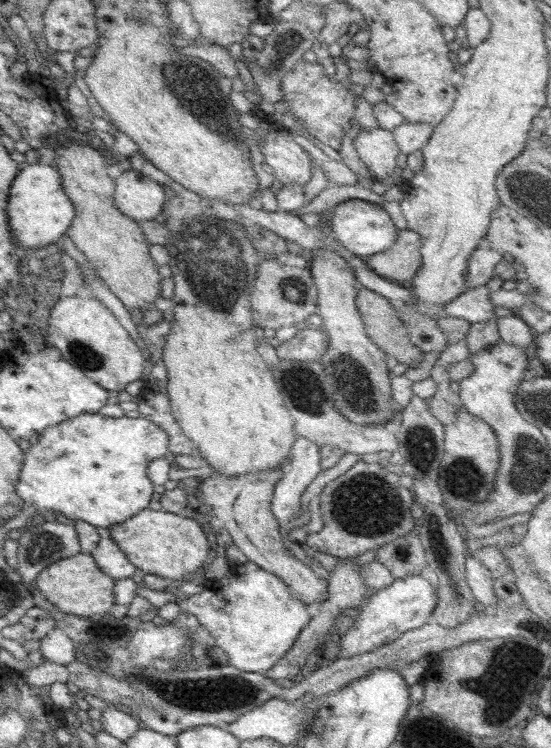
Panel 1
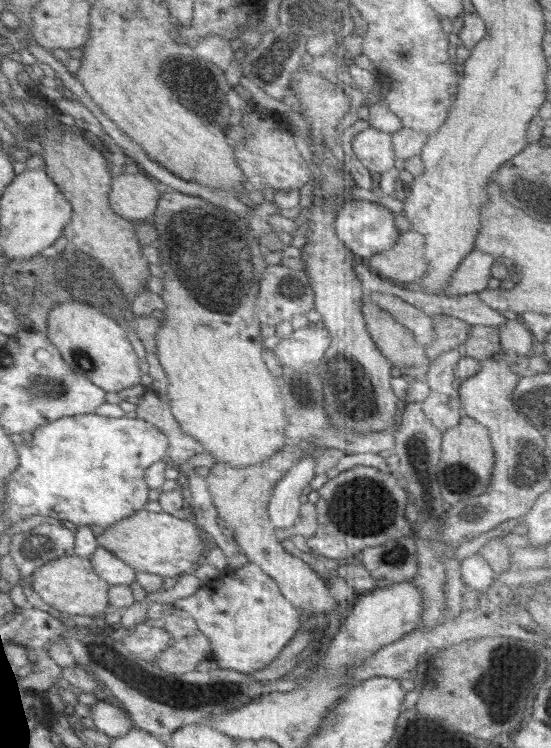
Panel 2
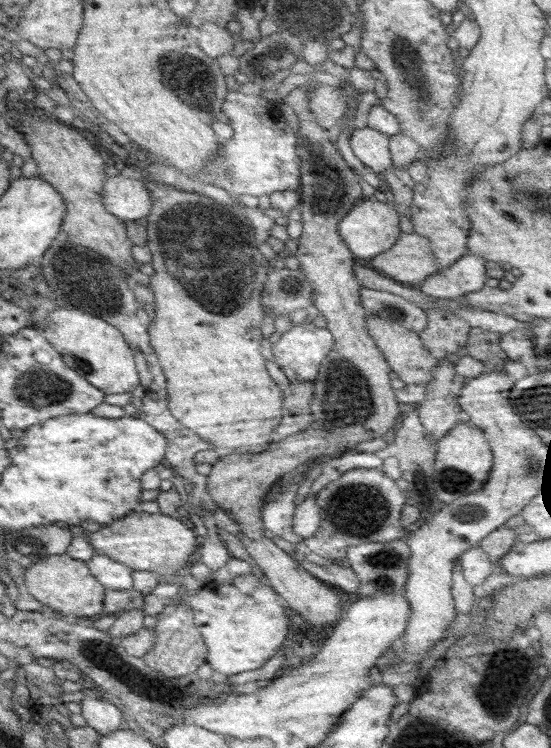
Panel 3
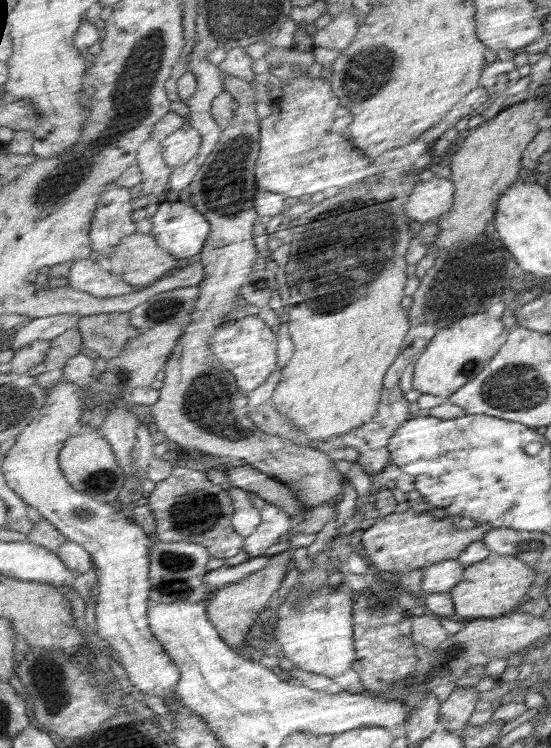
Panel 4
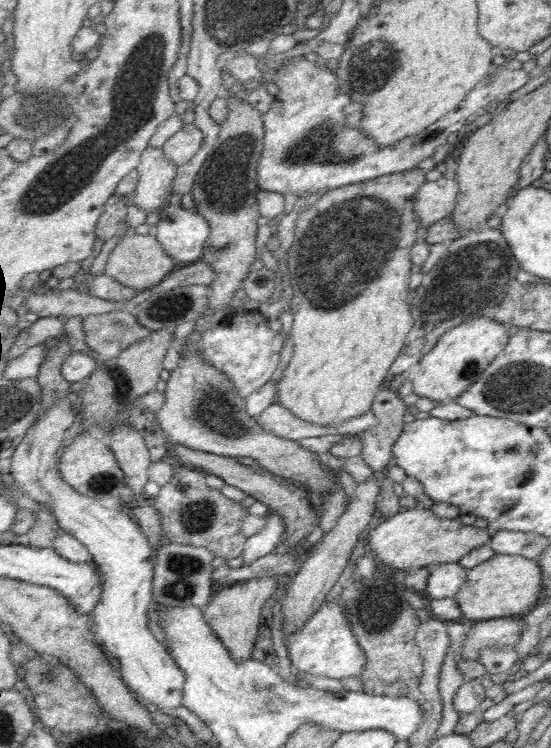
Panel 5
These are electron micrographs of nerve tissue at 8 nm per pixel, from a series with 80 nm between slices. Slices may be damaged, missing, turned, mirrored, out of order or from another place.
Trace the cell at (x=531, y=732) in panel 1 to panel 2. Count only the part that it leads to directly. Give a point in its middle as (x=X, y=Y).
(x=536, y=739)

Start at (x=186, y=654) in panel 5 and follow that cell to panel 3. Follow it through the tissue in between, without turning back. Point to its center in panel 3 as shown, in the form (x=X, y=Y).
(x=296, y=712)

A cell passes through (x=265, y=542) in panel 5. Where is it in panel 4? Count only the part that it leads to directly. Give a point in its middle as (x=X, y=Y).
(x=274, y=523)

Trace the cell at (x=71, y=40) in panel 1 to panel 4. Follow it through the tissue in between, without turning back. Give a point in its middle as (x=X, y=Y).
(x=505, y=18)

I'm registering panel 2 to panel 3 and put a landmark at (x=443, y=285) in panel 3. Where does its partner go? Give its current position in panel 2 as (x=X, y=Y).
(x=443, y=285)

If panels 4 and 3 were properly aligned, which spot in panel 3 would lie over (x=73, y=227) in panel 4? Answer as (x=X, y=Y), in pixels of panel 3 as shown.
(x=477, y=227)

